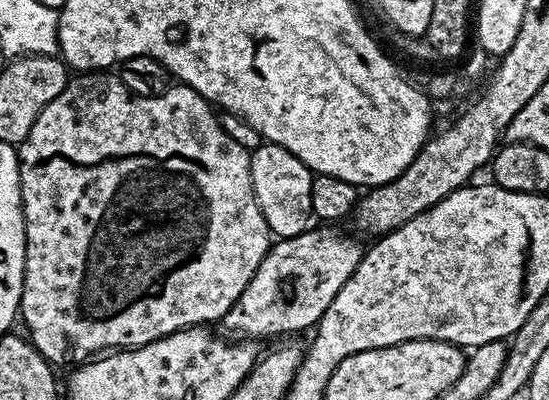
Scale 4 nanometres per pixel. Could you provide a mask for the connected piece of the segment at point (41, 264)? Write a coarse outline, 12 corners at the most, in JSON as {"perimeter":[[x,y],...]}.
{"perimeter":[[78,72],[17,147],[58,368],[217,323],[272,235],[191,86]]}

